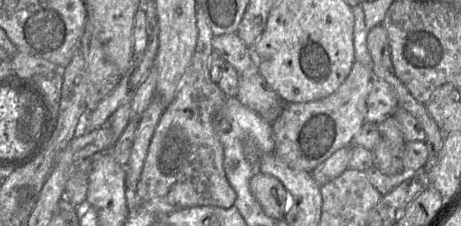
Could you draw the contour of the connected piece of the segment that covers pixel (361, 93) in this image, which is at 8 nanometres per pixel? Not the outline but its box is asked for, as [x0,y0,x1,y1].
[273,61,372,172]

